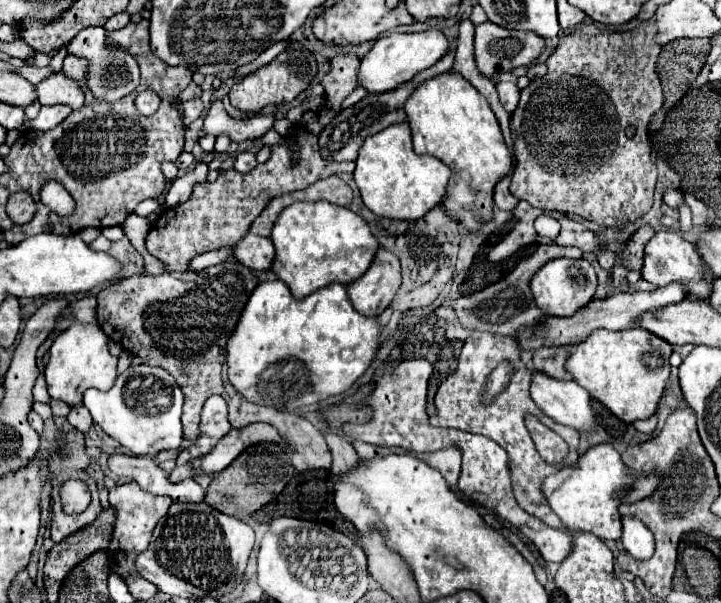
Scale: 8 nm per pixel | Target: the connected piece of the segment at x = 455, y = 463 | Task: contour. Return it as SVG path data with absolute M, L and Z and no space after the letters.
M458 449L424 453L424 455L420 455L420 459L426 465L436 467L450 487L456 487L456 481L458 481L458 475L460 475L460 453L458 453Z

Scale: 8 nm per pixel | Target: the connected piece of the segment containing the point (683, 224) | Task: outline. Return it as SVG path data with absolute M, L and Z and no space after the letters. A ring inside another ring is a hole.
M682 205L678 211L680 211L680 231L682 231L682 233L692 233L694 225L692 225L690 207L688 207L688 205Z

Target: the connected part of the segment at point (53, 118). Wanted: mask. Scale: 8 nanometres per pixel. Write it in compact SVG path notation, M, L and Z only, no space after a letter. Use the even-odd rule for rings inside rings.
M52 105L52 107L42 107L38 117L26 121L20 131L28 131L28 129L36 129L36 131L48 131L54 129L60 121L66 119L66 115L70 115L70 107L68 105Z

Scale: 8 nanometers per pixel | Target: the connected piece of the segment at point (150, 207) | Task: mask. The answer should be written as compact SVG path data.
M148 199L148 201L142 201L142 205L138 205L138 209L136 209L134 213L146 217L146 215L150 215L150 213L156 213L158 209L162 209L162 205L160 205L156 199Z

